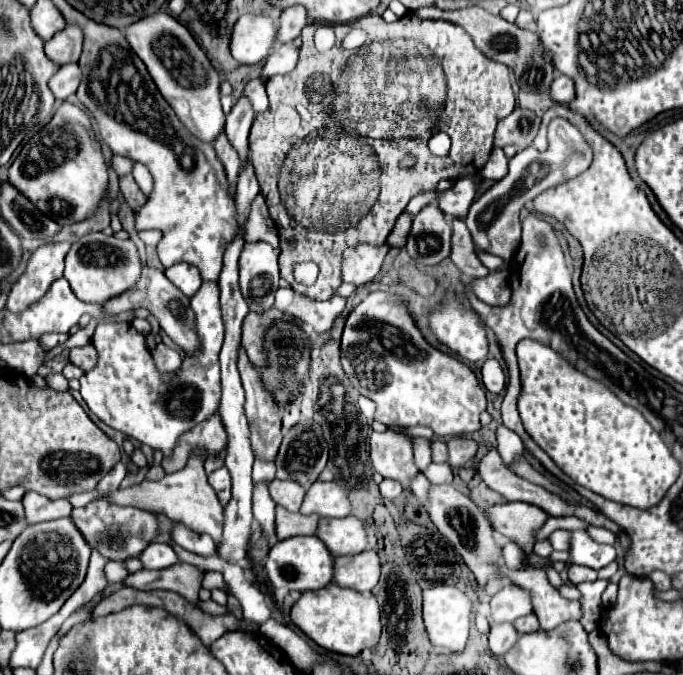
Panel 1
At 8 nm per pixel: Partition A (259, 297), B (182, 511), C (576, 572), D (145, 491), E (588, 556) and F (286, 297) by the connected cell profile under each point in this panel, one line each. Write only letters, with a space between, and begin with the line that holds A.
A
B D
C
E
F

